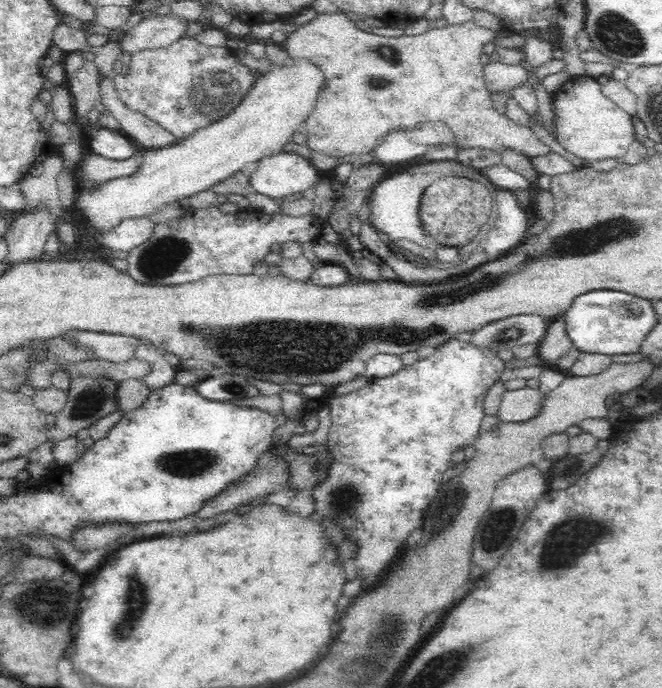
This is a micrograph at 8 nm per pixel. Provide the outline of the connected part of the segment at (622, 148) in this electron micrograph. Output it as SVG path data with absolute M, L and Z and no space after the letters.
M584 73L570 77L561 89L552 93L557 140L568 151L588 161L619 159L626 154L635 138L631 114L612 102L602 92L601 86L596 79Z

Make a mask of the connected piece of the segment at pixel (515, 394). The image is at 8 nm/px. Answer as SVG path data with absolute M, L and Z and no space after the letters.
M524 386L516 390L507 390L496 415L499 419L510 422L528 421L542 410L545 398L546 393L539 387Z

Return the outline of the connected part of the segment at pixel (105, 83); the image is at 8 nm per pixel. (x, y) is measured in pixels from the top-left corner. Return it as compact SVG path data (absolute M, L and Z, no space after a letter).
M103 78L101 81L100 105L106 106L114 112L113 116L119 121L120 131L126 136L134 138L140 146L148 150L166 148L180 142L180 138L174 136L170 130L160 126L158 122L148 118L145 114L132 112L116 95L112 87L111 78Z

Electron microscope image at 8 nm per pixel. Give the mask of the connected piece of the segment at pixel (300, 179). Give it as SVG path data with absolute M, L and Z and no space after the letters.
M280 150L259 160L260 165L250 176L250 185L262 195L267 195L277 201L282 201L287 195L303 193L306 189L316 186L324 180L324 176L308 158L294 151Z

